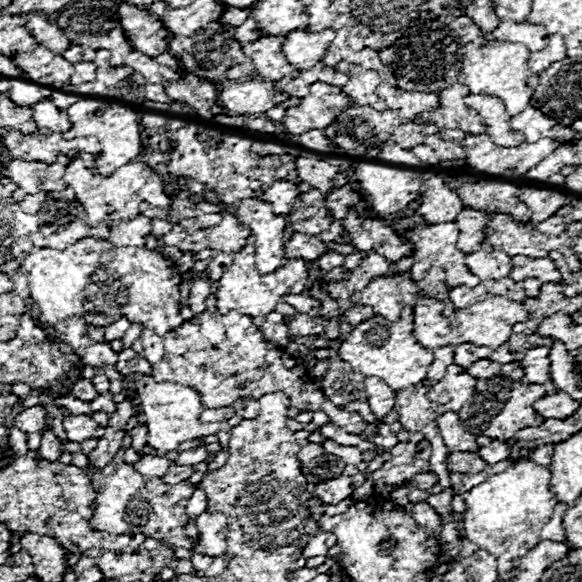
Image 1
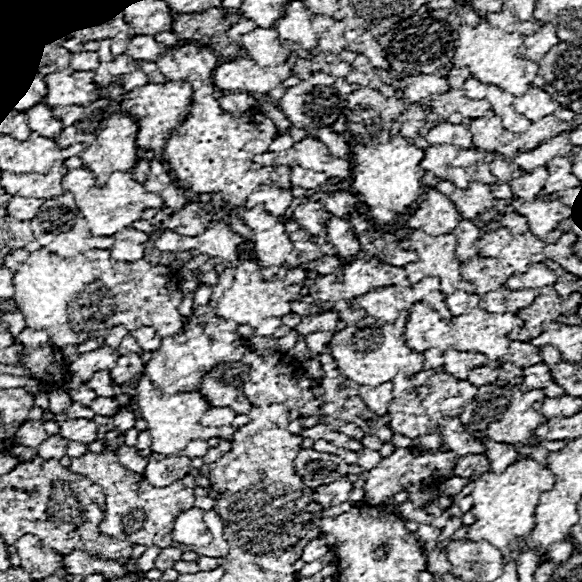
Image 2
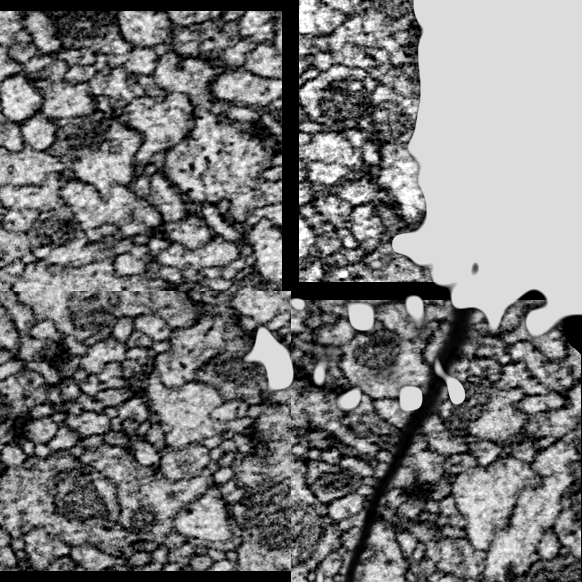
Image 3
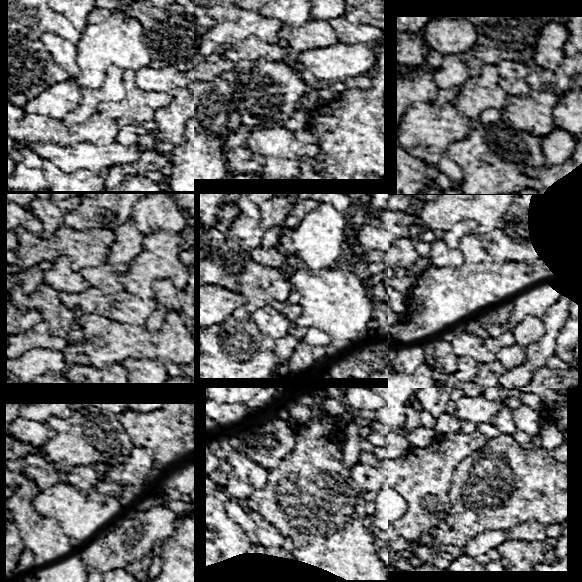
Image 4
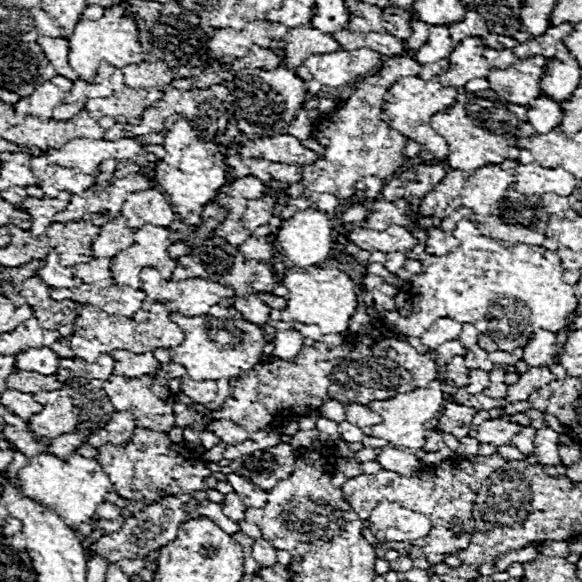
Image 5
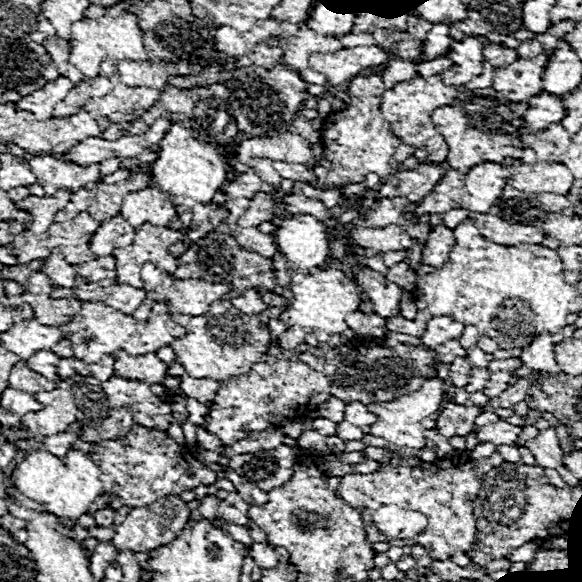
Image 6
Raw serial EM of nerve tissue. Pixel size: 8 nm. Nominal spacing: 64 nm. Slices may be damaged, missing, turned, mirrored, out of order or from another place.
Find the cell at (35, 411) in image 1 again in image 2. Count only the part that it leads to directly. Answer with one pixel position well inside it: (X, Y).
(30, 434)

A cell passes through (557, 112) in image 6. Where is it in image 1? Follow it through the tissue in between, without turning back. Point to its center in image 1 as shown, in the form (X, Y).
(46, 117)

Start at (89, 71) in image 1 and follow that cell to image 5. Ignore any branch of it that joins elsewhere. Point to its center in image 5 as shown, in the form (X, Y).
(503, 60)

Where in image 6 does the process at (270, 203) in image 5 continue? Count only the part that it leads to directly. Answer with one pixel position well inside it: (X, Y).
(263, 208)

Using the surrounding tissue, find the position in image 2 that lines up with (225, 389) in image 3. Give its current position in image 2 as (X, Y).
(214, 395)

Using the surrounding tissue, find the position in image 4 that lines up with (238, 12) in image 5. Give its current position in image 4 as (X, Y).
(236, 1)

